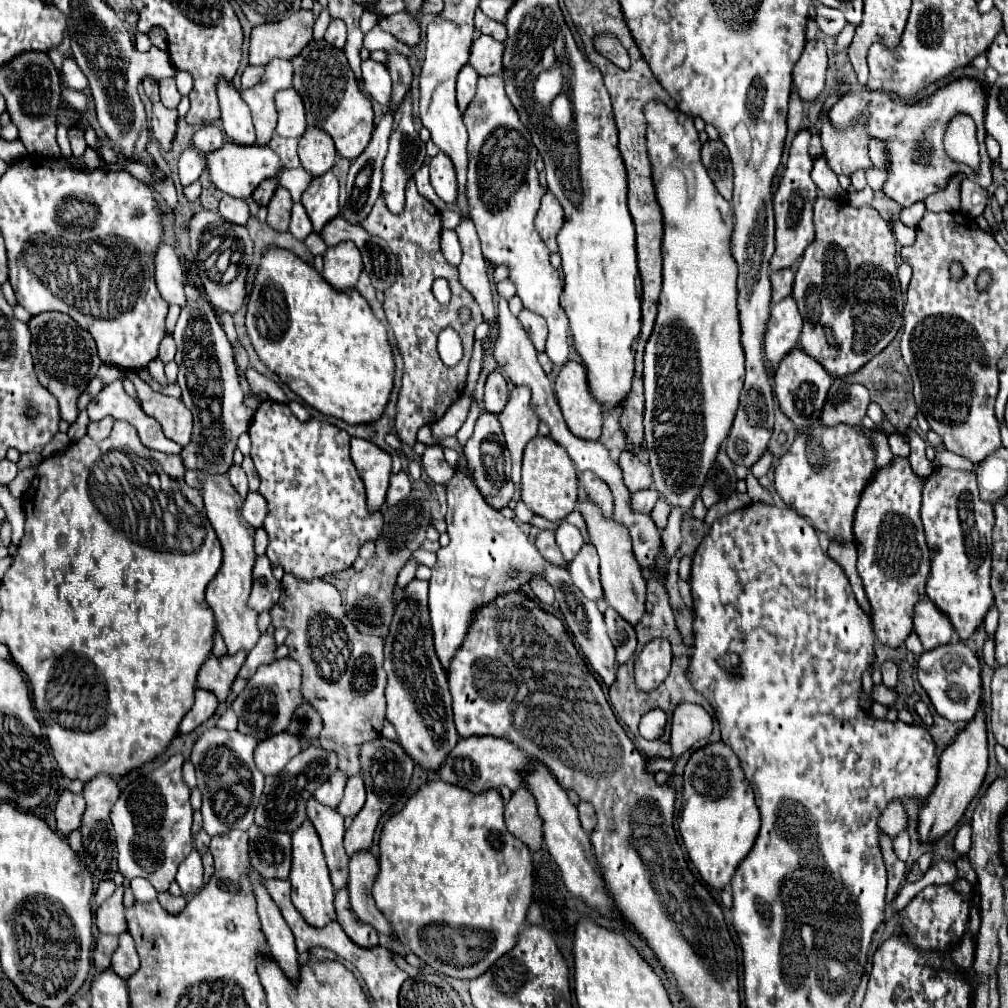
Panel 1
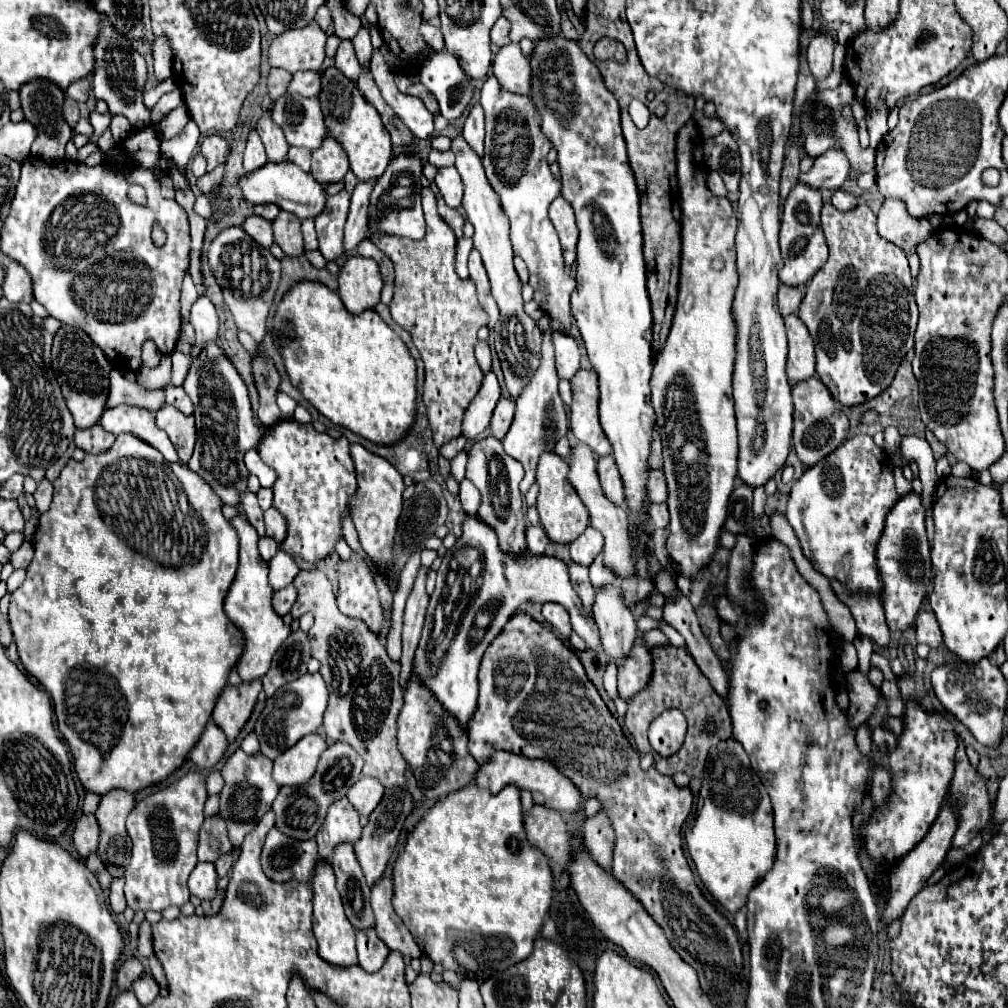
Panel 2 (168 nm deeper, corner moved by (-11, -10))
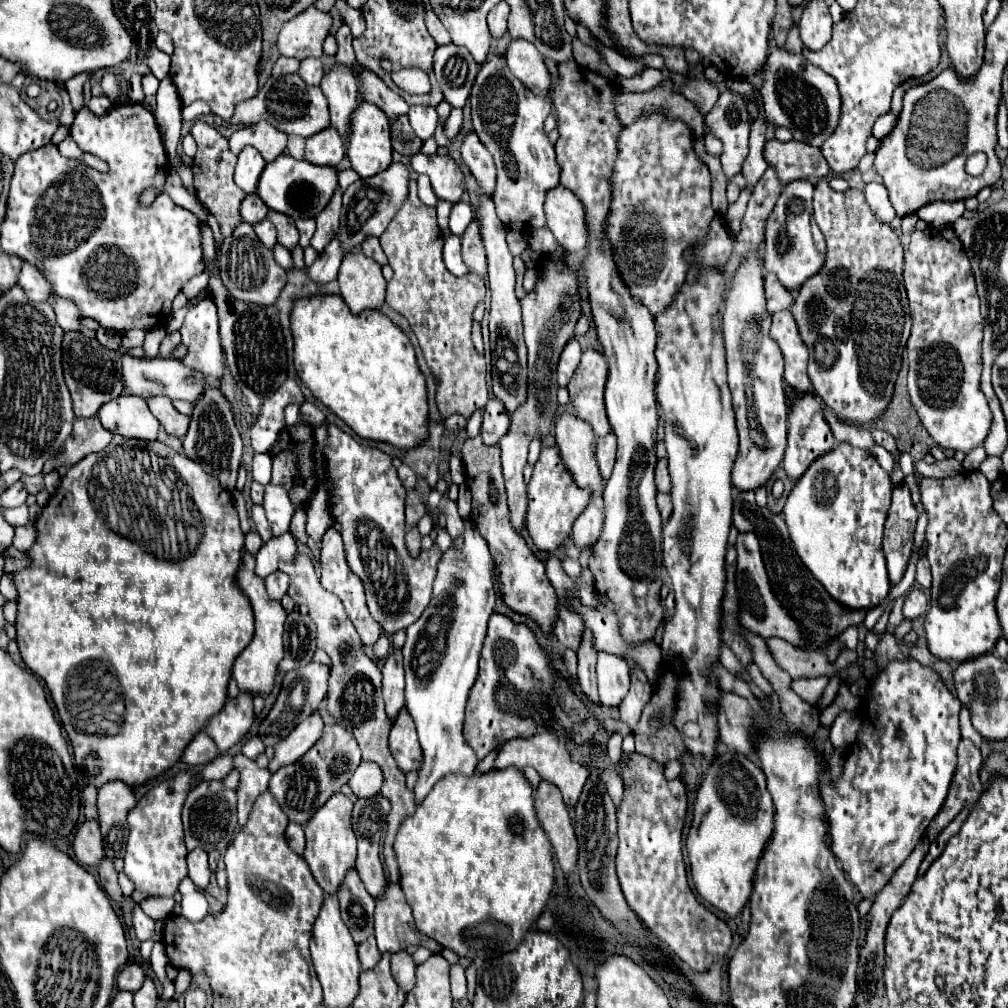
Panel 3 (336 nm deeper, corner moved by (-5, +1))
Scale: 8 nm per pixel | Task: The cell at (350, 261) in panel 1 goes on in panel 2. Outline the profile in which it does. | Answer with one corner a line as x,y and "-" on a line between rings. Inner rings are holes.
354,255
342,265
338,285
338,293
346,309
350,313
362,313
364,309
374,309
374,305
380,301
384,283
374,259

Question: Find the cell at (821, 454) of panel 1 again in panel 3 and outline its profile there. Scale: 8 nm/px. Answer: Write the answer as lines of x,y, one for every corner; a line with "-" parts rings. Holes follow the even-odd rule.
842,442
832,452
820,456
806,470
806,474
794,484
786,500
782,514
794,550
802,558
804,566
814,574
814,578
826,588
826,592
848,610
876,608
890,592
886,560
882,554
882,530
886,522
886,512
890,508
890,496
890,476
884,468
880,468
874,456
868,450
860,450

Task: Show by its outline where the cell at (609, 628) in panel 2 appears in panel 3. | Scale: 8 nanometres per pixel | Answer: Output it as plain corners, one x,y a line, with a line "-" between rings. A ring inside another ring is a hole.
598,654
598,694
604,708
618,708
624,692
628,692
630,668
616,654

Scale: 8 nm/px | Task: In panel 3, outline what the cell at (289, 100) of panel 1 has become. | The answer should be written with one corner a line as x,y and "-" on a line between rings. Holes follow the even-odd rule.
286,74
286,76
270,76
264,86
258,90
254,98
242,100
242,104
236,104
234,114
230,120
224,120
224,126
248,126
256,124
260,120
270,122
274,128
278,128
284,134
296,134
302,138
310,138
312,134
324,130
330,126
330,114
328,114
328,100
324,100
324,94
316,86
304,84
304,80
298,74

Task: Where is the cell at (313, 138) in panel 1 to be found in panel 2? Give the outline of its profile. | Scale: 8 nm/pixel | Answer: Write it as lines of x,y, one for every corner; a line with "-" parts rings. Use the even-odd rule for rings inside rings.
330,135
324,139
324,143
312,151
312,169
310,173
314,179
322,185
326,183
336,183
342,181
344,175
348,173
348,159
342,147
338,145
336,139

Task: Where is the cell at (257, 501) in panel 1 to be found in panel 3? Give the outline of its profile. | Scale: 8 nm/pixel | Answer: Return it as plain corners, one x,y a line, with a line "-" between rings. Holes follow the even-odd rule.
268,484
266,486
266,496
264,496
264,510
266,510
266,518
272,526
274,536
282,536
288,532
290,528
290,520
294,514
292,502
288,500
288,492
284,492
284,488

